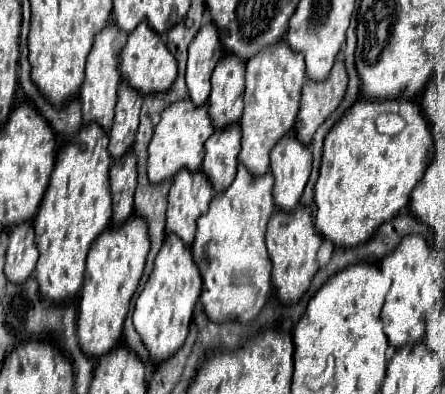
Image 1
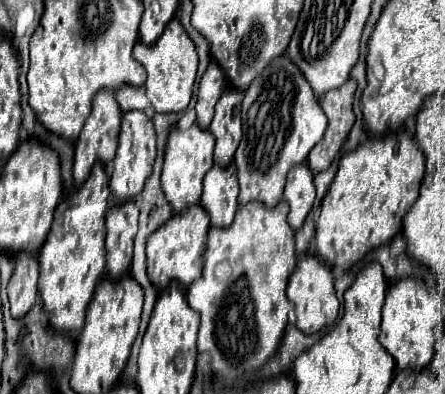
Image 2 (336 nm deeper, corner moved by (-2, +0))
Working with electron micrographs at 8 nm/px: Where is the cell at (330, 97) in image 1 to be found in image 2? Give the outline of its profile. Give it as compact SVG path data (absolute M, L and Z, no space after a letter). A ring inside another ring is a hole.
M349 79L339 89L333 89L321 97L321 109L327 115L329 125L323 139L311 149L307 157L307 163L313 171L325 171L335 159L335 155L339 153L341 145L345 143L355 123L355 115L351 109L355 89L357 89L357 83Z

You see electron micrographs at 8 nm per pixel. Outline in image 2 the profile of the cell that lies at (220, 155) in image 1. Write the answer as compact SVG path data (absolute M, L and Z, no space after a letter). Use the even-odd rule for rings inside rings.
M229 163L227 167L213 165L211 171L203 177L203 195L201 195L201 205L209 213L211 225L229 227L229 223L233 223L233 215L239 207L237 195L239 185L235 165L233 163Z

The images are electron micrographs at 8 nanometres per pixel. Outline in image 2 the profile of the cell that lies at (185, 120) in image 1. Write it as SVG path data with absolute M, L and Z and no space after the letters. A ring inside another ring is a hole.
M193 123L185 131L179 131L177 127L169 129L167 143L165 143L165 155L163 155L161 183L163 183L165 195L175 211L183 211L189 205L199 203L201 181L203 181L205 173L209 171L209 167L213 167L213 147L215 147L213 135L207 129L203 131L197 123Z

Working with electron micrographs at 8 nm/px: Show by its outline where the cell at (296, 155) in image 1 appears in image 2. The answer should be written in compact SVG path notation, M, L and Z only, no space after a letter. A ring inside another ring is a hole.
M301 163L295 165L289 175L287 175L287 185L285 185L285 193L283 199L289 203L289 219L287 223L291 225L291 229L299 229L315 201L315 185L313 185L313 175L311 169Z

